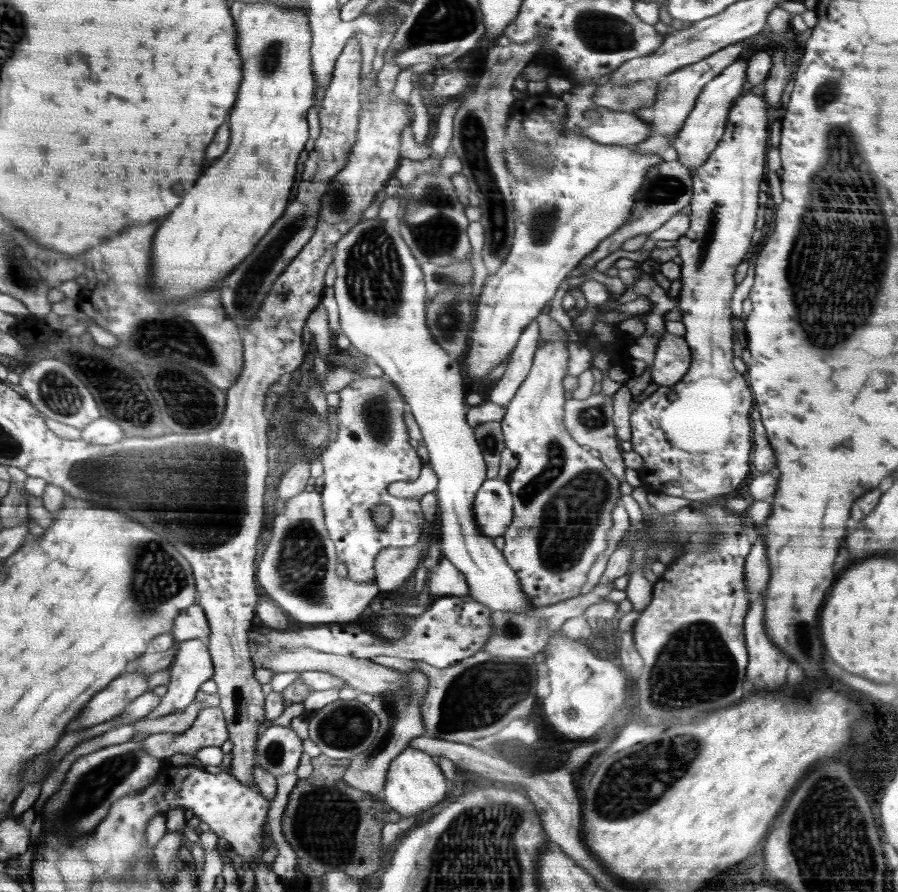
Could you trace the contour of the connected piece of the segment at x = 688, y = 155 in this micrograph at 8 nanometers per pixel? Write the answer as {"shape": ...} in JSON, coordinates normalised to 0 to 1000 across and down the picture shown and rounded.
{"shape":[[[825,65],[817,68],[784,96],[777,107],[772,124],[768,126],[764,138],[747,161],[748,166],[755,172],[754,180],[763,184],[771,195],[790,179],[791,172],[798,166],[807,150],[815,119],[825,108],[826,94],[829,94],[829,90],[832,90],[832,67],[832,65]]]}

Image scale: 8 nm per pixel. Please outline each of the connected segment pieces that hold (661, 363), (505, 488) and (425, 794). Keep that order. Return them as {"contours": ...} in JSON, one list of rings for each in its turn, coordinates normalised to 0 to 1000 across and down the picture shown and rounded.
{"contours":[[[[739,373],[733,382],[726,407],[725,428],[733,433],[753,432],[771,408],[771,390],[762,377]]],[[[555,536],[542,537],[531,554],[530,584],[546,604],[559,602],[571,586],[572,559],[567,541]]],[[[457,836],[434,855],[425,892],[430,901],[439,906],[448,917],[472,915],[477,906],[488,906],[497,892],[497,874],[492,862],[482,853],[482,848]]]]}

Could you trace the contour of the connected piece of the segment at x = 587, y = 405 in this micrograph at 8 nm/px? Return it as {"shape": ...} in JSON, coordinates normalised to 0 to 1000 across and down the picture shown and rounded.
{"shape":[[[670,441],[658,442],[650,448],[633,447],[628,455],[628,478],[635,485],[635,489],[646,500],[657,500],[661,504],[668,507],[668,516],[675,520],[677,528],[682,529],[684,535],[690,537],[690,540],[696,540],[695,518],[692,506],[688,503],[688,491],[684,483],[684,474],[682,465],[684,464],[682,444],[676,445]]]}

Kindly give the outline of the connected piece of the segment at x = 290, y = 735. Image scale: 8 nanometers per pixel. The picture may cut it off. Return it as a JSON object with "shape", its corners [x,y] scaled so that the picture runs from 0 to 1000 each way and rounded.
{"shape":[[[300,814],[286,830],[286,857],[303,870],[329,865],[336,848],[336,830],[321,814]]]}

